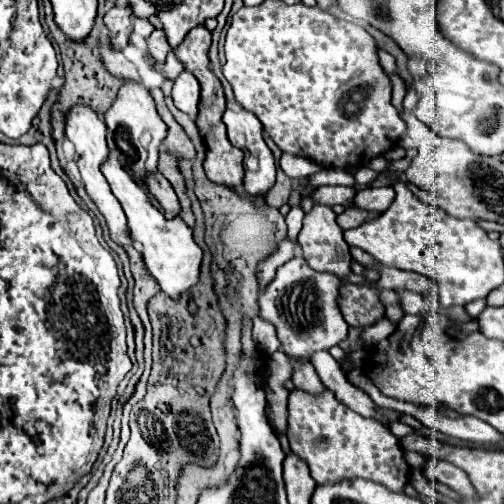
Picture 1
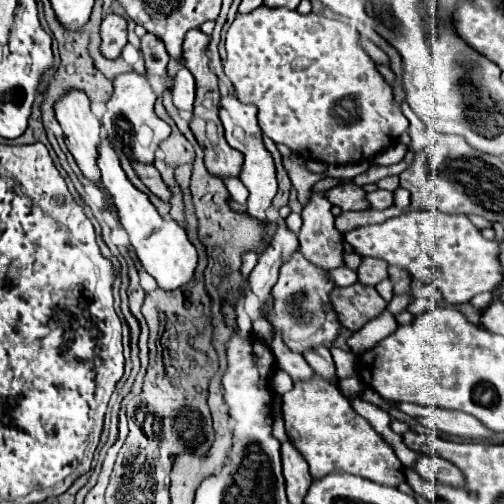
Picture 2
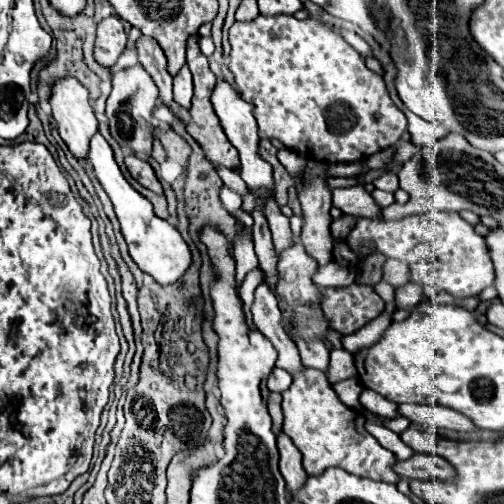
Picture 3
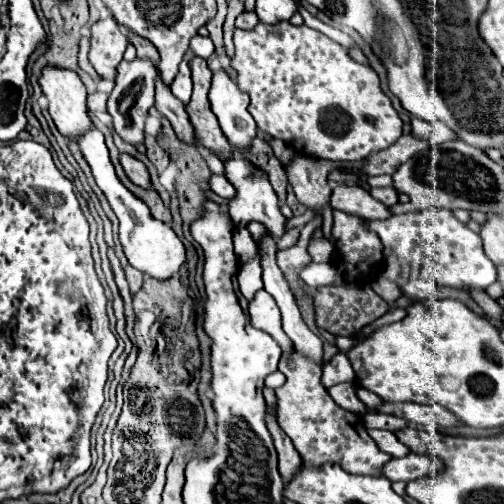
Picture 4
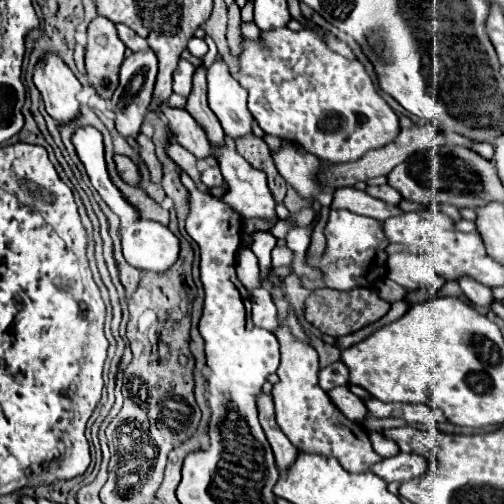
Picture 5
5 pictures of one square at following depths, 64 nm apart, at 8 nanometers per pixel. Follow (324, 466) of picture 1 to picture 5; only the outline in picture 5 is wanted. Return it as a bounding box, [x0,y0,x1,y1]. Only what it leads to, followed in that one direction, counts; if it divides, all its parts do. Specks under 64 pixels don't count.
[270,266,382,472]

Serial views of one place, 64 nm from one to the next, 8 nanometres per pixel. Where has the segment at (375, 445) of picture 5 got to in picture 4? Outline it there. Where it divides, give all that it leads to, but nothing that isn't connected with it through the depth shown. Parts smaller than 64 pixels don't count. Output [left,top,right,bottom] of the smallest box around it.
[368,430,410,458]

